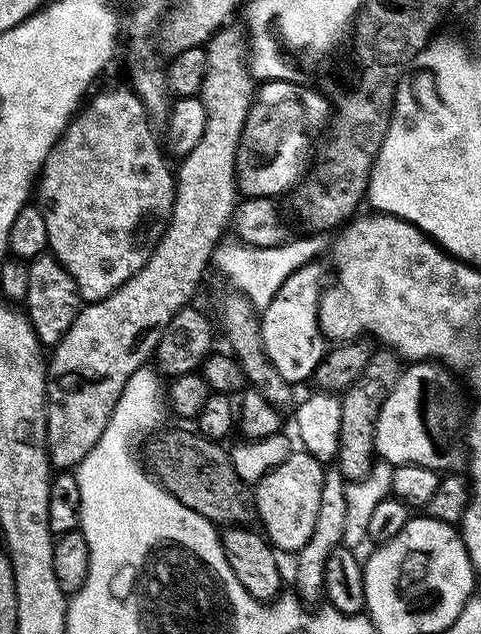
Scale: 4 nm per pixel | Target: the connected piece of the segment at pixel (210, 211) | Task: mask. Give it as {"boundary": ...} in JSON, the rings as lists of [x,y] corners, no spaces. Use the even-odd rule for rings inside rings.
{"boundary":[[[225,26],[213,34],[208,41],[208,62],[206,82],[202,84],[200,101],[206,106],[206,130],[198,146],[190,150],[188,156],[179,161],[180,169],[174,172],[176,198],[172,202],[172,211],[162,235],[157,239],[156,247],[148,255],[147,262],[138,274],[134,274],[118,290],[106,298],[85,303],[74,318],[70,330],[51,349],[48,366],[48,437],[47,444],[53,469],[72,470],[94,450],[114,406],[130,378],[139,368],[145,367],[153,359],[158,342],[170,326],[170,318],[178,310],[189,307],[192,295],[204,276],[204,270],[210,266],[212,254],[224,231],[229,231],[232,217],[236,214],[238,189],[236,187],[236,155],[238,142],[242,138],[242,126],[246,126],[246,114],[250,114],[252,103],[258,91],[250,67],[250,44],[245,33],[233,26]]]}

